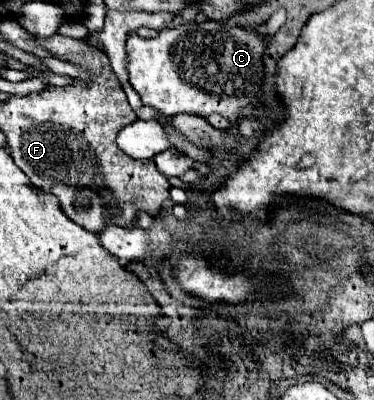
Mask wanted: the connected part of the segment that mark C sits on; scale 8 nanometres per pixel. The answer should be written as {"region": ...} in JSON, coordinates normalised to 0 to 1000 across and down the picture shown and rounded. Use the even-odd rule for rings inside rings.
{"region":[[[508,53],[492,63],[476,63],[465,73],[433,78],[412,98],[380,98],[369,88],[342,93],[337,103],[337,173],[348,193],[348,213],[374,238],[385,263],[401,263],[406,273],[428,273],[444,288],[476,288],[476,283],[519,283],[535,293],[556,293],[561,283],[588,283],[610,293],[626,313],[636,313],[636,288],[647,278],[674,283],[684,273],[679,253],[690,248],[695,208],[706,193],[706,163],[701,163],[701,133],[711,123],[717,103],[690,78],[674,83],[647,68],[604,68],[599,58],[578,53]]]}

